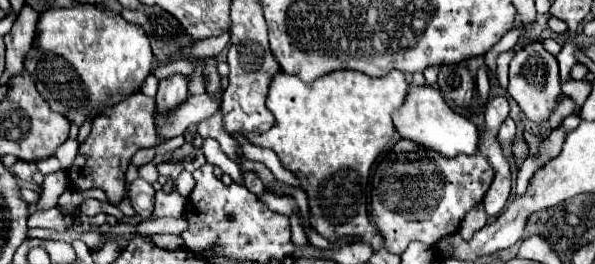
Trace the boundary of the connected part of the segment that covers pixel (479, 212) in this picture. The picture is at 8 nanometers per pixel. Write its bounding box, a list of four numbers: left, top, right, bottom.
[460,203,486,241]

